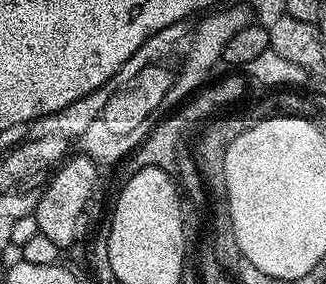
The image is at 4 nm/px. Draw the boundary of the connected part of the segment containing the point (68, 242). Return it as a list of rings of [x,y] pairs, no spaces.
[[[77,155],[76,159],[68,158],[50,176],[52,179],[48,181],[47,188],[40,193],[39,199],[37,195],[33,203],[33,214],[39,226],[39,233],[49,237],[49,241],[53,241],[53,245],[60,249],[73,246],[82,237],[83,230],[87,227],[87,206],[95,195],[95,186],[99,183],[101,172],[96,162],[88,155]]]

